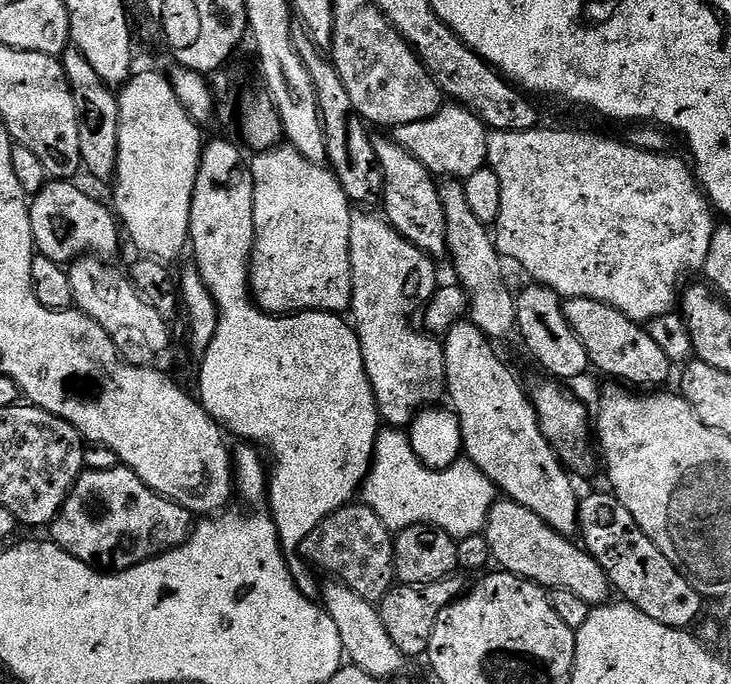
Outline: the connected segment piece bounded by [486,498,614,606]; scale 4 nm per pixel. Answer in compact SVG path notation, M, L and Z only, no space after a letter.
M507 498L497 499L488 515L486 535L492 560L500 563L497 565L503 571L530 580L545 590L570 590L570 594L578 594L578 598L590 606L609 603L611 596L608 595L613 595L614 589L602 566L598 566L593 556L575 539L555 532L549 524L542 522L534 510L526 510L526 506Z

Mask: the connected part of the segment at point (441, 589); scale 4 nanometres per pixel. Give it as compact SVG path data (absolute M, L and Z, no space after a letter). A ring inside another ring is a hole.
M453 574L433 584L396 586L379 601L382 626L386 626L386 634L390 634L390 642L398 646L398 650L405 658L423 657L427 653L430 634L434 634L438 614L442 614L442 610L446 610L465 595L466 587L464 588L463 578L465 579L463 575Z

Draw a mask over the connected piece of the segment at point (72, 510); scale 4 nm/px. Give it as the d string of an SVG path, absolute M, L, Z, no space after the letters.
M126 467L85 470L76 479L64 509L50 525L51 543L66 550L86 566L115 574L152 560L188 539L194 516L173 500L159 496Z

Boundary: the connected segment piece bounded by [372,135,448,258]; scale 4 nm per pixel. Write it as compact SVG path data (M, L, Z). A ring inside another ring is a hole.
M377 135L372 142L374 154L378 154L378 166L382 166L384 179L383 215L392 228L398 230L400 237L418 246L418 250L433 258L447 257L446 210L442 206L437 181L432 173L422 166L422 162L418 162L418 158L410 154L410 150L398 146L396 141L387 135L384 136Z

